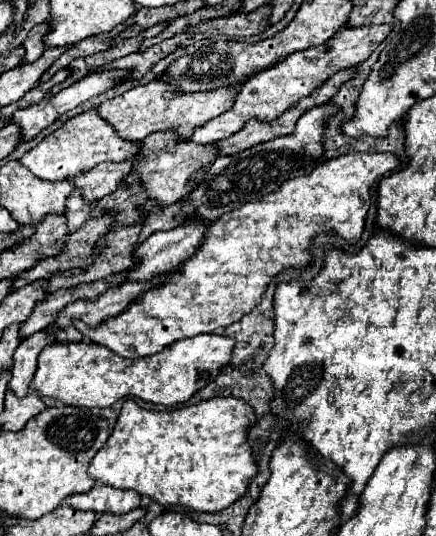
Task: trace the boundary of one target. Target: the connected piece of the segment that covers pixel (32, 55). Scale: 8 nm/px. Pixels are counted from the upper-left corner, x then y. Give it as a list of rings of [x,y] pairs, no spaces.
[[[46,21],[46,23],[42,23],[42,25],[36,25],[30,33],[28,33],[28,37],[26,37],[26,41],[24,41],[24,47],[26,47],[26,63],[30,63],[30,61],[36,61],[40,55],[42,55],[42,51],[44,51],[44,37],[46,37],[46,31],[50,29],[50,23]]]

